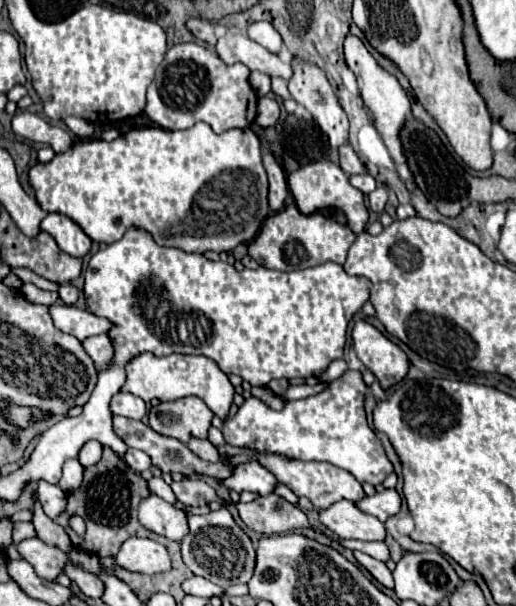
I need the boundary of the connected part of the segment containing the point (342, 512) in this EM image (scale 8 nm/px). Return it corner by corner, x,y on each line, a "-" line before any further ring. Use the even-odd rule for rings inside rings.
341,500
329,506
327,510
319,510
321,522
333,530
339,538
345,540
385,540
385,524
369,514
363,514
353,502

